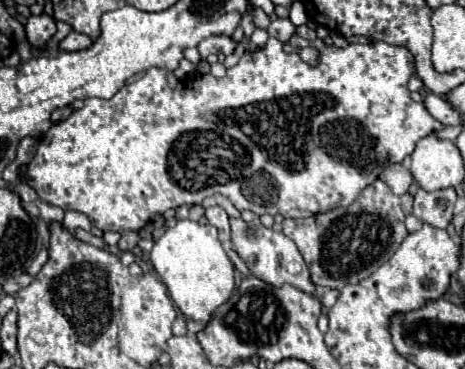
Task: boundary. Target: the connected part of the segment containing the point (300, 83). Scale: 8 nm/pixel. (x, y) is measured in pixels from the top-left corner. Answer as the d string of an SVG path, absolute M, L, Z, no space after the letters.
M293 35L289 39L289 45L293 47L307 47L313 45L319 49L319 65L311 67L299 59L295 53L287 53L283 43L279 39L269 37L267 45L257 51L247 51L241 55L239 63L231 69L227 69L227 75L223 79L215 79L213 75L201 75L195 79L183 79L177 83L177 87L169 87L167 83L167 71L151 67L143 77L123 85L111 99L85 99L85 105L71 113L69 119L55 123L41 139L35 156L25 167L25 171L19 175L21 181L25 181L29 187L35 189L41 201L61 207L63 211L79 211L89 217L93 225L97 225L101 231L139 231L155 213L165 213L167 209L175 209L181 205L199 205L205 197L211 197L215 193L229 197L229 201L239 209L251 209L257 215L269 213L276 216L281 213L283 217L309 217L309 213L325 213L335 207L347 207L351 205L357 195L371 185L389 163L401 163L407 155L413 153L419 139L425 135L443 129L439 121L435 121L427 109L421 103L415 103L409 97L407 81L415 73L415 59L407 47L395 47L383 41L377 41L375 45L363 45L363 43L351 43L347 47L335 47L325 45L323 39L307 41L299 35Z

